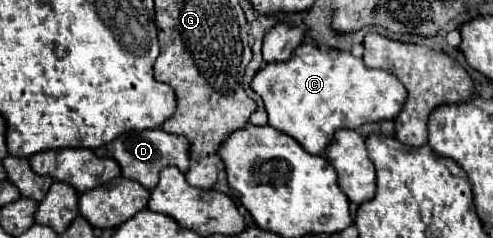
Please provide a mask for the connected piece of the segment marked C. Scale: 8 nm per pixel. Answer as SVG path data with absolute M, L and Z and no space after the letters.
M301 44L287 62L267 64L265 68L261 68L251 80L251 88L263 98L265 110L269 114L269 126L295 138L311 154L323 154L337 130L343 128L359 130L365 122L395 120L407 100L403 84L387 70L371 70L363 64L363 60L353 58L349 52L341 50L321 52L315 44Z

